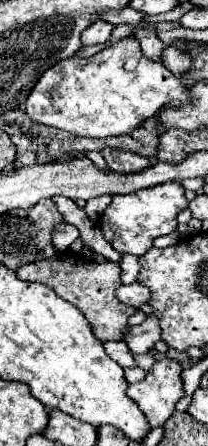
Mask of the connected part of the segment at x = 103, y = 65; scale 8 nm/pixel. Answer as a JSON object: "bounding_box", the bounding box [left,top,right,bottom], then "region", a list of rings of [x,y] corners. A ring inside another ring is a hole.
{"bounding_box":[25,37,189,137],"region":[[[125,37],[117,41],[115,45],[105,47],[103,51],[95,53],[89,59],[71,57],[65,61],[59,61],[49,69],[45,75],[41,75],[41,81],[33,87],[33,93],[29,93],[25,101],[27,115],[43,125],[59,127],[63,131],[69,131],[73,135],[81,137],[115,137],[115,135],[127,135],[133,129],[141,127],[141,123],[149,117],[155,117],[163,107],[175,103],[175,107],[181,107],[183,103],[189,103],[189,87],[171,71],[165,71],[165,67],[157,61],[149,61],[141,49],[137,39]]]}

